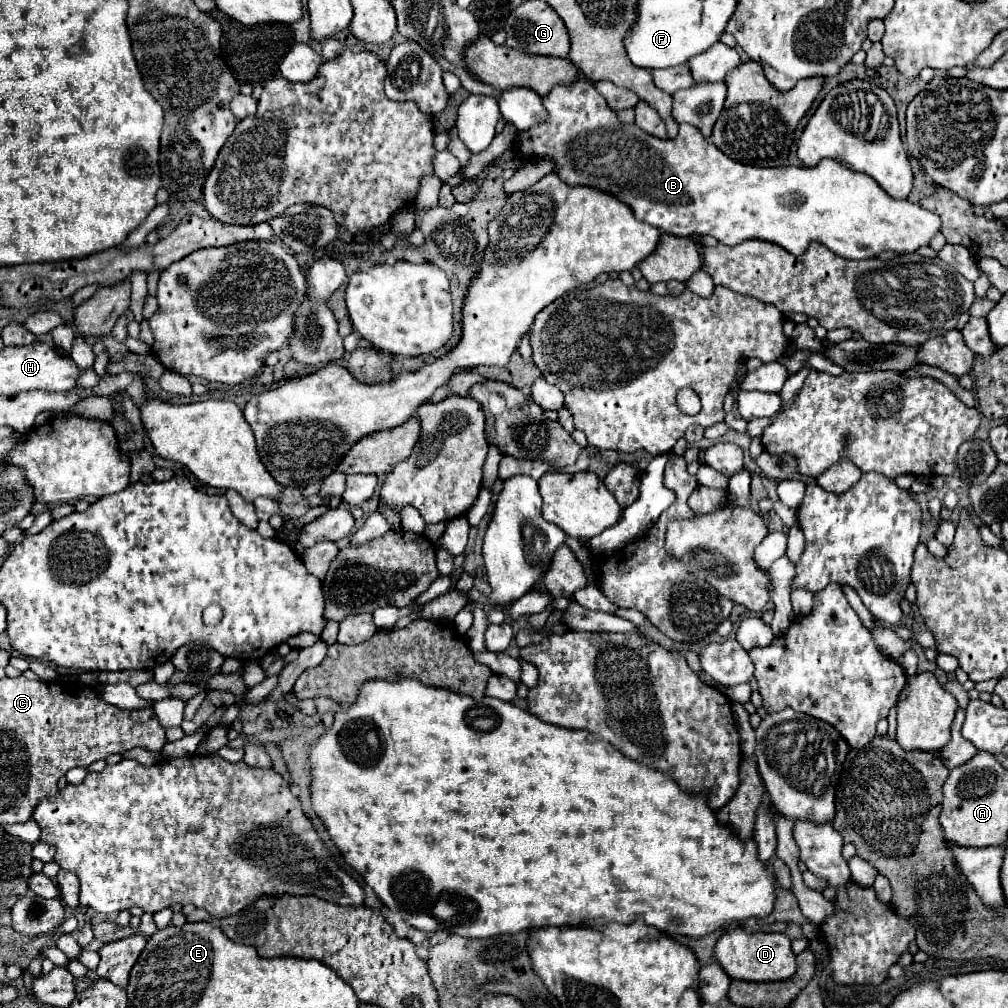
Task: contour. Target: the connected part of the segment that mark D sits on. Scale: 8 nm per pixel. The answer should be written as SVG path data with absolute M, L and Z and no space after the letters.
M744 929L726 931L716 941L714 957L732 979L742 981L784 981L796 973L790 937L784 933L746 933Z

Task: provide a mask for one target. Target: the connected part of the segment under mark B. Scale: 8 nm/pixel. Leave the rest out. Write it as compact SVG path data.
M576 81L574 85L556 85L550 95L544 97L544 107L548 111L548 121L546 123L540 123L538 127L534 127L532 131L524 131L520 133L518 137L518 147L516 151L524 157L554 157L556 161L556 173L560 175L560 179L568 185L588 185L588 187L594 187L594 189L600 189L600 191L606 191L606 193L612 193L616 195L618 199L622 199L624 203L628 203L636 215L636 219L644 221L644 223L650 223L654 227L658 227L660 231L664 233L672 233L672 235L680 235L680 237L688 237L688 235L712 235L716 237L718 241L726 243L726 245L736 245L736 243L742 243L744 239L762 239L762 241L770 241L770 243L776 243L780 247L784 247L786 251L790 251L792 255L802 255L808 247L810 241L820 241L822 245L826 245L828 249L832 249L834 253L842 255L842 257L848 257L848 259L870 259L870 257L876 257L878 253L882 251L896 251L896 253L916 253L920 247L928 245L930 239L940 233L940 217L916 203L910 203L910 201L898 201L894 197L888 197L884 193L884 189L870 177L870 175L864 175L864 173L858 173L858 171L852 171L844 165L840 165L838 161L834 159L822 159L816 167L772 167L772 169L760 169L760 167L750 167L750 165L742 165L738 161L732 161L730 157L726 157L720 149L716 149L716 145L706 139L696 127L684 123L680 127L680 133L678 137L672 141L672 139L658 139L658 137L652 137L648 133L644 133L642 129L638 129L636 125L622 125L616 117L616 113L606 105L604 97L594 89L592 81Z

